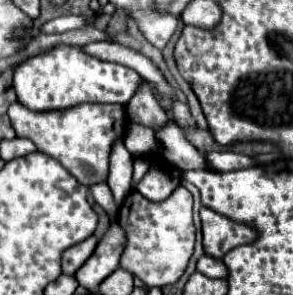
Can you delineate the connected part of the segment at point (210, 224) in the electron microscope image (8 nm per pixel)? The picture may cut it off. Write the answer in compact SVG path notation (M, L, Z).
M208 207L200 209L202 244L206 255L222 259L230 249L252 243L258 233L254 227L232 221Z

